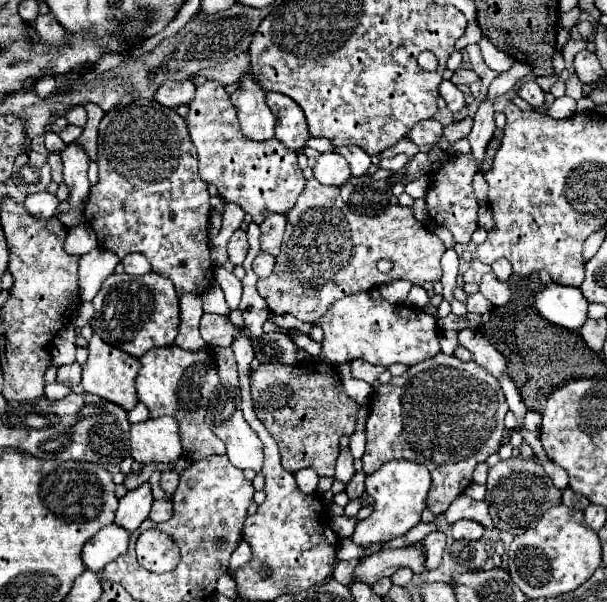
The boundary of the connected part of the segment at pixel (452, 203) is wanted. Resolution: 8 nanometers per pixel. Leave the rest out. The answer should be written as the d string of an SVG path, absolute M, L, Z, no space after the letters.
M456 154L452 156L438 172L432 176L432 184L426 194L426 206L430 216L444 228L448 228L456 242L466 244L472 236L472 232L478 228L476 212L478 202L472 192L472 178L476 174L476 160L472 160L472 154Z

